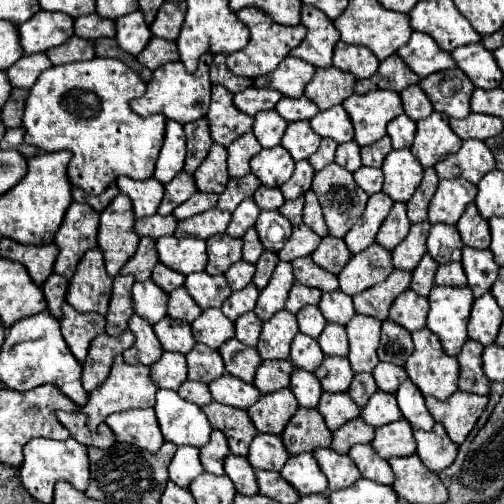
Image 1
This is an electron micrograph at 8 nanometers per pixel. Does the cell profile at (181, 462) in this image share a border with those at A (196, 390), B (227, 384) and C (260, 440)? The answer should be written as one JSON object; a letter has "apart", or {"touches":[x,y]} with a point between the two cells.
{"A":"apart","B":"apart","C":"apart"}

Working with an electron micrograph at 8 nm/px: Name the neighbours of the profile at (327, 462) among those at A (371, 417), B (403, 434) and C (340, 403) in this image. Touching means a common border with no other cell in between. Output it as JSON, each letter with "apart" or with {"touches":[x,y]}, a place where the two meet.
{"A":"apart","B":"apart","C":"apart"}

